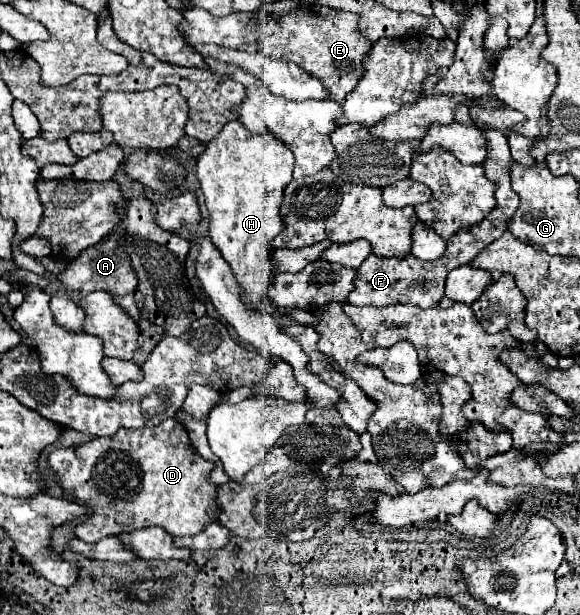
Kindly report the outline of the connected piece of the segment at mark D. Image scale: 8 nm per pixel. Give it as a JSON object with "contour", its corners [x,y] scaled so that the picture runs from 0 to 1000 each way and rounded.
{"contour":[[[298,680],[281,683],[267,696],[205,699],[198,709],[160,712],[157,719],[140,725],[91,732],[84,738],[84,764],[98,774],[98,784],[112,803],[143,816],[157,829],[147,849],[126,859],[129,875],[143,881],[167,881],[181,872],[222,868],[229,862],[260,859],[260,855],[274,855],[295,872],[326,872],[350,862],[357,849],[371,849],[371,842],[360,842],[357,836],[371,797],[371,790],[357,784],[367,754],[347,745],[329,722],[322,728],[322,702]]]}

